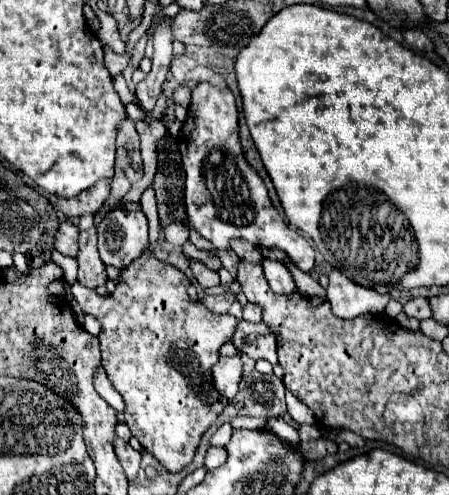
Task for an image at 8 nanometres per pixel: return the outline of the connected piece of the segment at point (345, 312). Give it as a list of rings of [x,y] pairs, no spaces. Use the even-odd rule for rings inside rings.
[[[332,270],[328,278],[328,302],[332,306],[332,312],[340,318],[382,314],[386,302],[390,300],[388,294],[378,294],[372,288],[362,288],[346,276],[342,276],[338,270]]]

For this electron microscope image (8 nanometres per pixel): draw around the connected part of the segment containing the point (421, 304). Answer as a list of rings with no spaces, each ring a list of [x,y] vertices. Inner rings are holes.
[[[414,298],[414,300],[408,300],[404,304],[404,312],[408,316],[414,316],[418,320],[424,320],[424,318],[430,318],[432,316],[432,310],[430,310],[430,304],[426,298]]]

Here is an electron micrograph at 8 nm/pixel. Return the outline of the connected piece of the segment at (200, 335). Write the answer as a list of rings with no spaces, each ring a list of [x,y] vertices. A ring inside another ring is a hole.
[[[146,250],[130,266],[120,270],[116,290],[108,296],[98,296],[94,290],[84,288],[80,282],[70,288],[70,294],[78,302],[78,306],[84,312],[96,316],[102,324],[102,330],[98,334],[102,366],[114,390],[118,390],[126,402],[124,416],[132,436],[138,438],[144,450],[154,454],[170,472],[180,472],[192,462],[200,436],[228,404],[214,390],[210,368],[218,362],[222,344],[232,342],[238,326],[238,320],[234,316],[212,314],[202,302],[192,300],[188,296],[188,288],[190,280],[174,266],[158,262],[150,250]]]

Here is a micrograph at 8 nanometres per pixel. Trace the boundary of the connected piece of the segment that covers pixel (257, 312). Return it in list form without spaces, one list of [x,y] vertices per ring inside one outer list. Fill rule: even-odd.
[[[246,304],[244,306],[244,320],[246,322],[262,322],[262,308],[258,308],[258,304]]]

